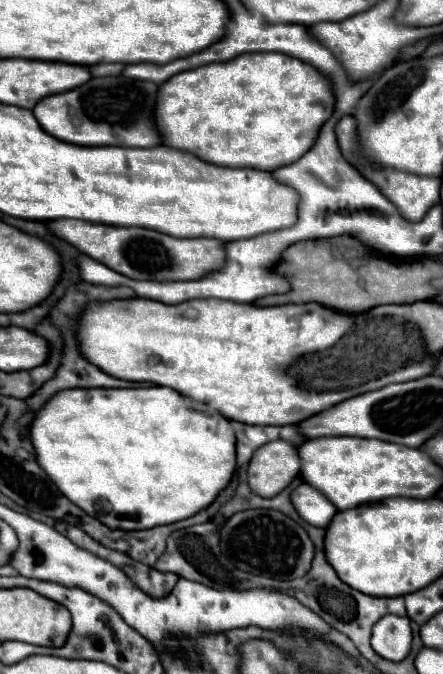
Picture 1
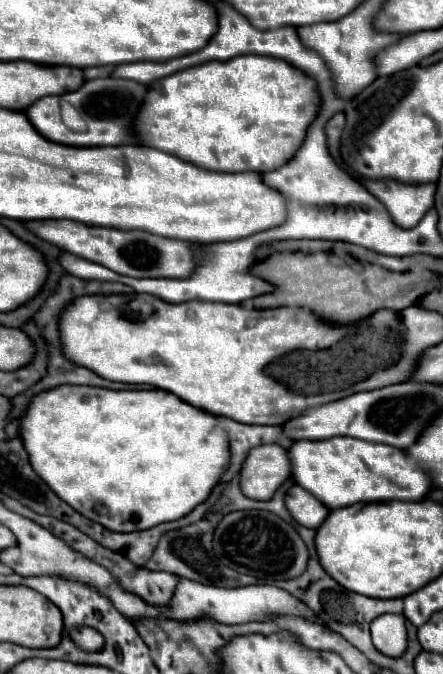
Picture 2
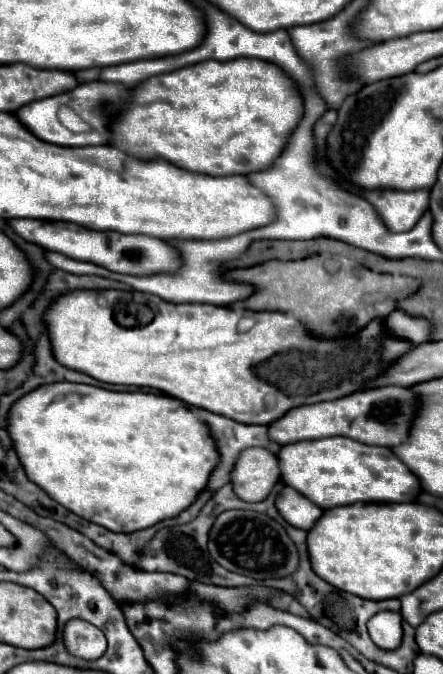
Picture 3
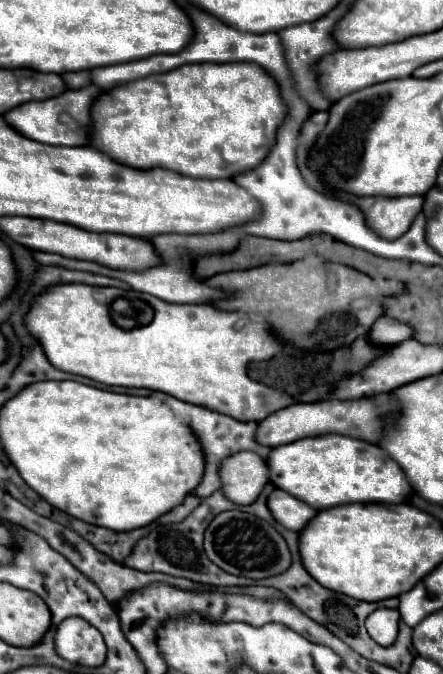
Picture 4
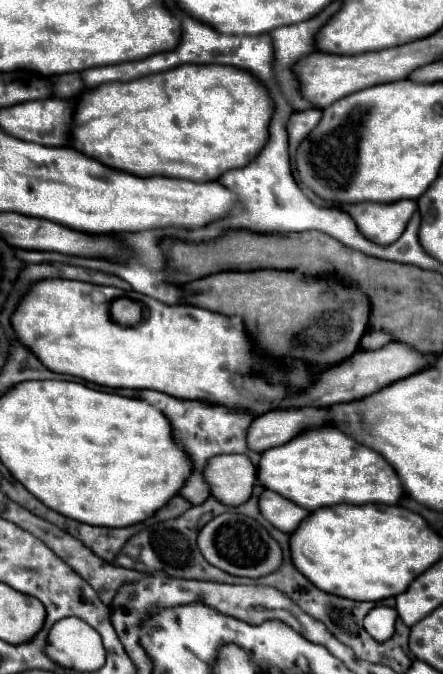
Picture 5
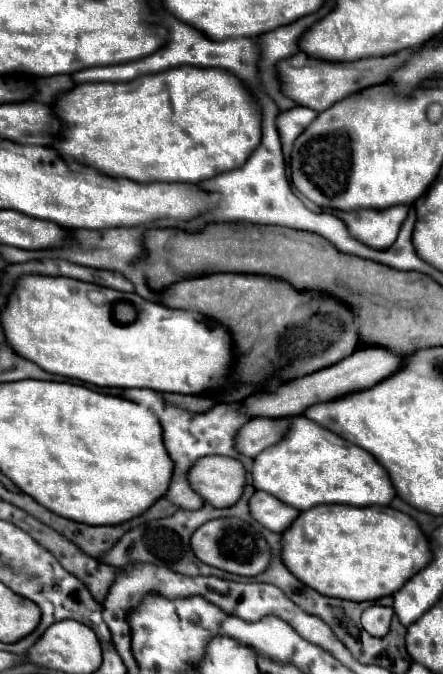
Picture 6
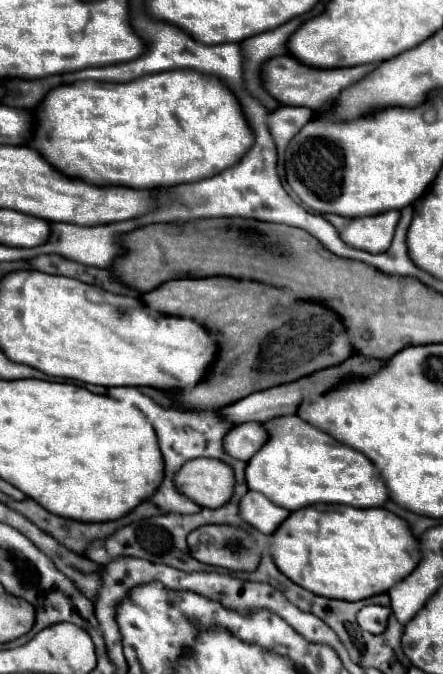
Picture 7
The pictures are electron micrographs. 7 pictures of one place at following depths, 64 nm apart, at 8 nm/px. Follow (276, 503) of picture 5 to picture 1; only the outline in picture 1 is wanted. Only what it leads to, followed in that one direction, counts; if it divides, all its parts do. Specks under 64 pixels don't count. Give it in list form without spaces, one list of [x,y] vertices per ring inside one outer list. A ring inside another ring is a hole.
[[[306,482],[300,484],[294,492],[292,492],[292,502],[294,508],[298,510],[298,514],[312,526],[320,526],[326,528],[334,514],[338,512],[338,508],[314,486],[308,486]]]

